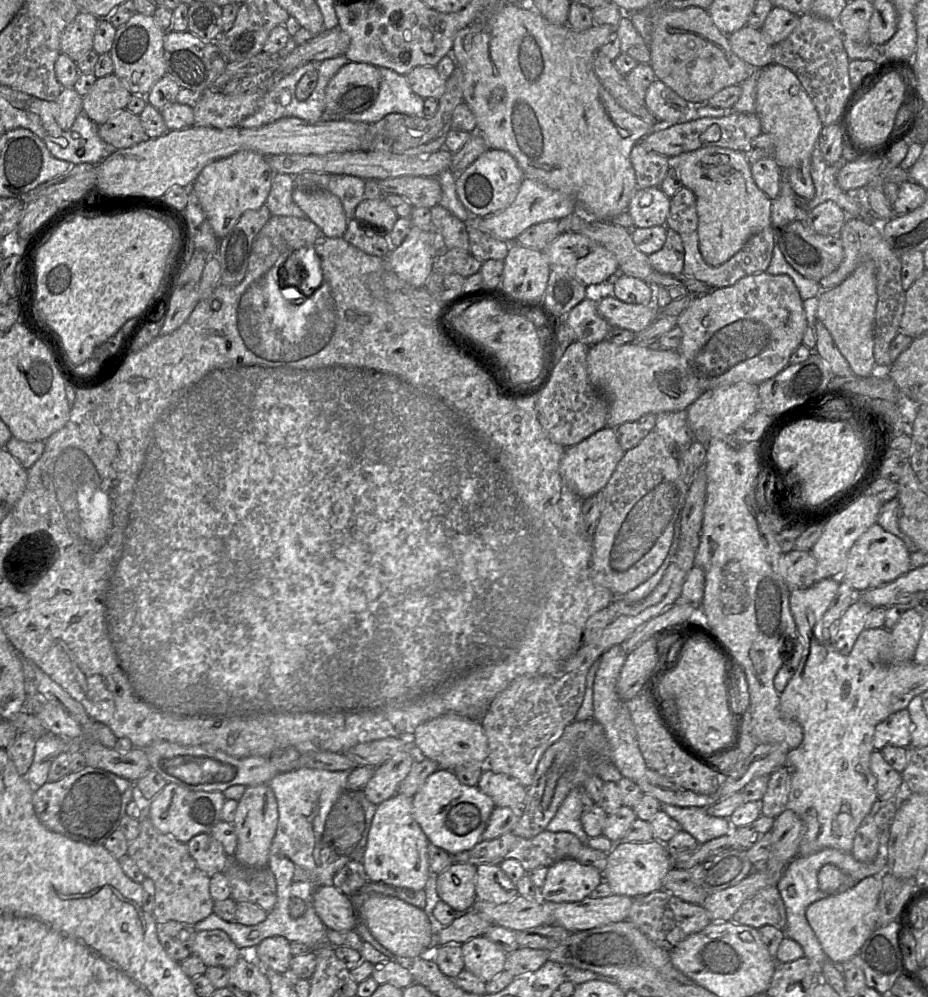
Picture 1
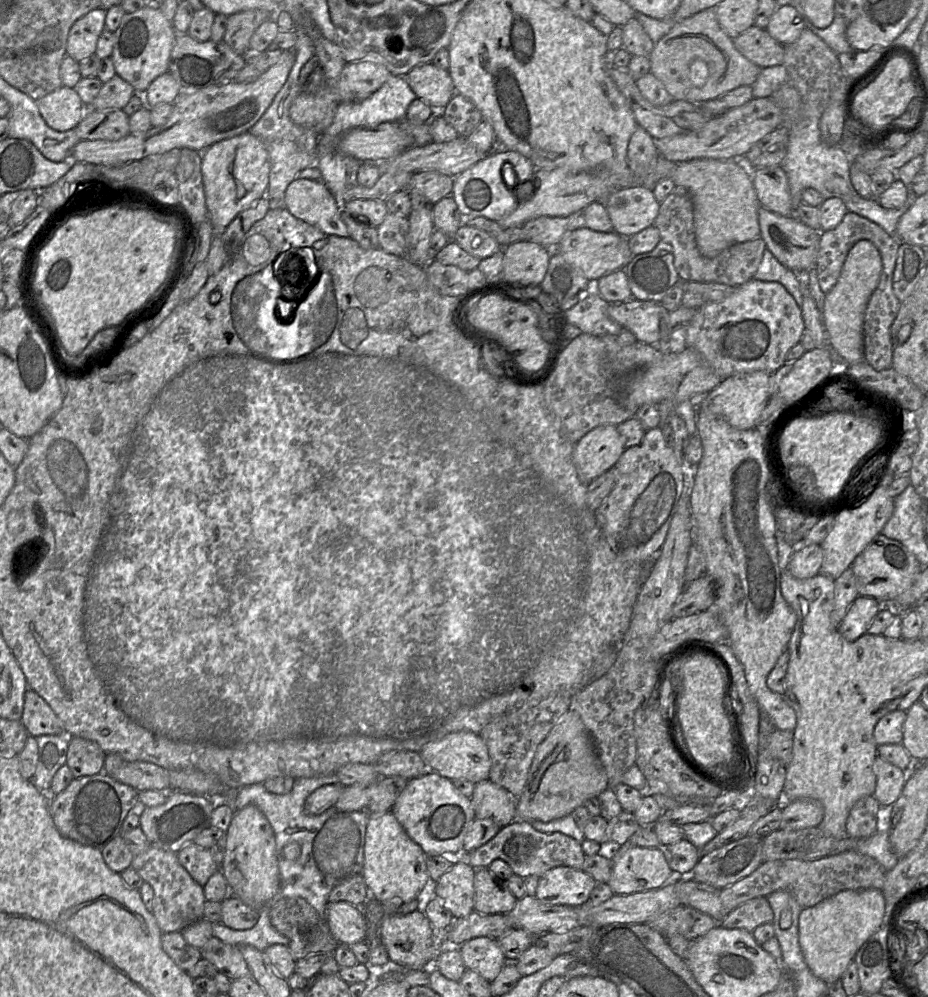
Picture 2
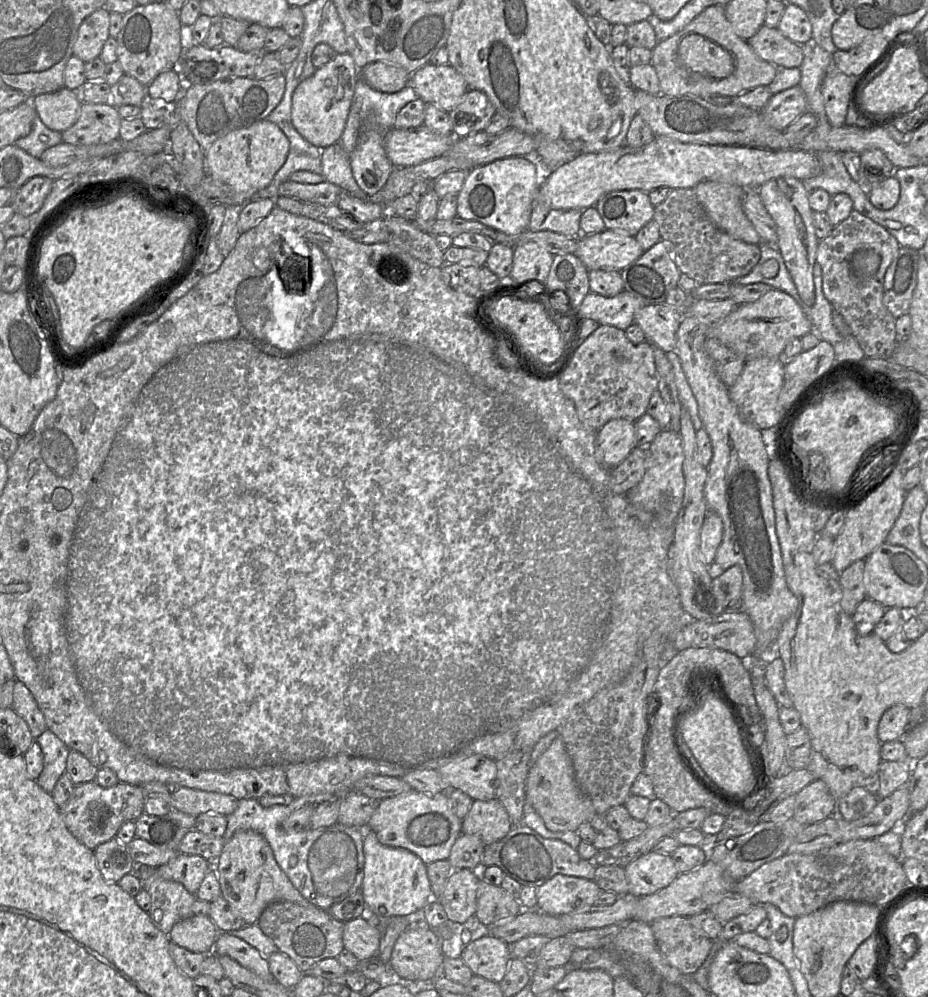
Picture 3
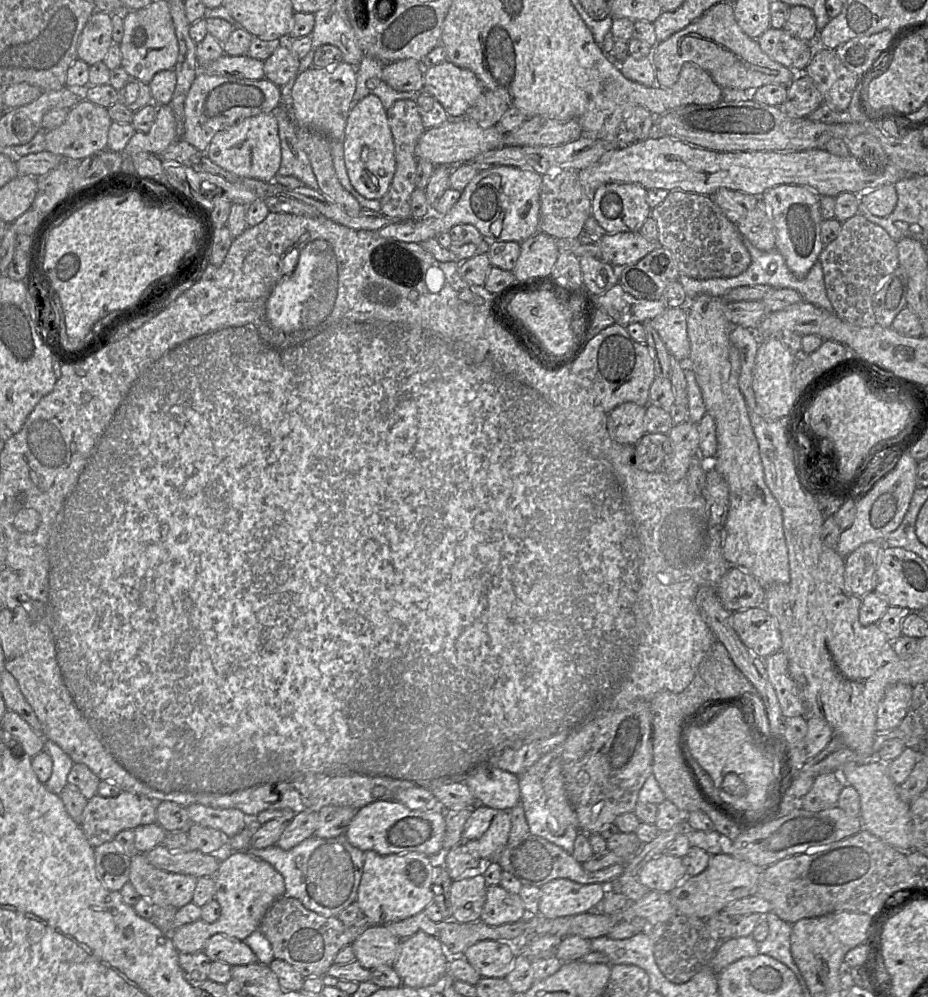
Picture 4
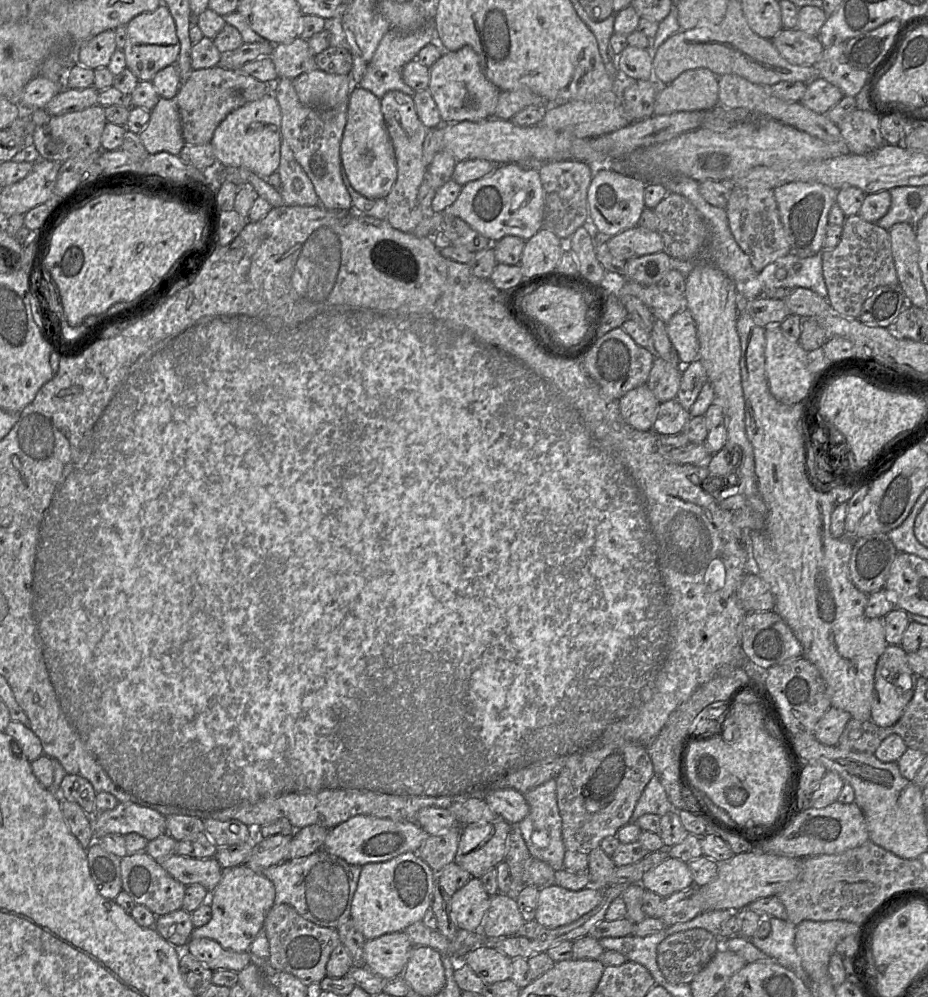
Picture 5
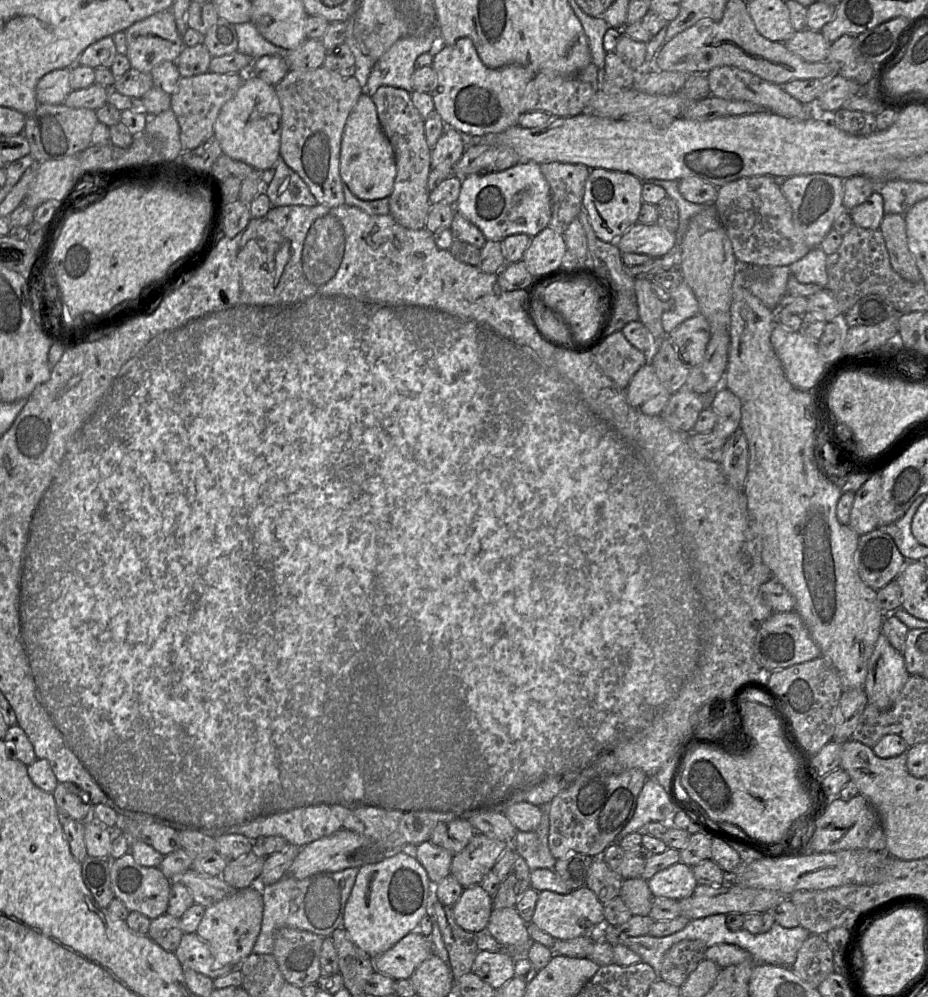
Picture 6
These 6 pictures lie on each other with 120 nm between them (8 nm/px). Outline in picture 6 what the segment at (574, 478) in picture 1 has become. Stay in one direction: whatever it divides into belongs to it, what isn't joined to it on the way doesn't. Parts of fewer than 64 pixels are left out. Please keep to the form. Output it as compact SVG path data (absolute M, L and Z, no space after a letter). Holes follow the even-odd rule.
M648 362L632 377L626 396L629 404L649 416L660 416L671 394L659 380L653 365Z

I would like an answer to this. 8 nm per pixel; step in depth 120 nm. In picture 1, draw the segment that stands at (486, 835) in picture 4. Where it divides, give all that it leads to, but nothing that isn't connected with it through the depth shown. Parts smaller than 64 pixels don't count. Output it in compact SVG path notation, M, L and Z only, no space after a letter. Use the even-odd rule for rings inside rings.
M484 767L477 787L488 795L495 807L522 809L527 788L518 780Z

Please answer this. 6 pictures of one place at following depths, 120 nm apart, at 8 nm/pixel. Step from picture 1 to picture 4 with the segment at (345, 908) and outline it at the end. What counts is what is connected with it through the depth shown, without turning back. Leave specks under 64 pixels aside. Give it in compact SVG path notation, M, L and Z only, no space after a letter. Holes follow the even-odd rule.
M376 925L368 927L351 946L356 961L372 971L381 965L394 968L400 941L386 925Z

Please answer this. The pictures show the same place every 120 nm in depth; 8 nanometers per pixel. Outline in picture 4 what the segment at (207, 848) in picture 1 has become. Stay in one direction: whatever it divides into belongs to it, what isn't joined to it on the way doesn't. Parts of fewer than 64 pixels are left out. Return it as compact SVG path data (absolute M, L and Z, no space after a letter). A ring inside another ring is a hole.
M144 854L131 856L129 882L153 905L177 909L191 902L198 878L154 867Z

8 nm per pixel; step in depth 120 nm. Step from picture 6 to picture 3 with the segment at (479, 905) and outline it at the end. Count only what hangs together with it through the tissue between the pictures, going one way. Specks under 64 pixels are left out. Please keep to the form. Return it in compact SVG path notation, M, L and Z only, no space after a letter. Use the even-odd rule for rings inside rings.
M467 868L453 869L440 897L450 922L466 923L475 916L481 873Z

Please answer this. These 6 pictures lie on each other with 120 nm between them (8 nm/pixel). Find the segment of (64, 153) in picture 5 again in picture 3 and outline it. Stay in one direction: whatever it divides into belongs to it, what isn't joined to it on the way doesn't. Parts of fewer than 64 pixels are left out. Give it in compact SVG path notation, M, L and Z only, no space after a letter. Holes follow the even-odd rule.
M81 104L77 121L61 132L62 143L71 145L106 144L119 138L122 118L109 104Z

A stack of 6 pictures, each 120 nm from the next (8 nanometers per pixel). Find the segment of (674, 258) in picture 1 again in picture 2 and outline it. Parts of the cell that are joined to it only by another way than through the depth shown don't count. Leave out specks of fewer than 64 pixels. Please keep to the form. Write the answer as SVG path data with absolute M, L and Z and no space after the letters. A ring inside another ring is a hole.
M664 240L650 252L633 256L625 266L632 296L637 300L660 303L680 281L674 267L673 248Z

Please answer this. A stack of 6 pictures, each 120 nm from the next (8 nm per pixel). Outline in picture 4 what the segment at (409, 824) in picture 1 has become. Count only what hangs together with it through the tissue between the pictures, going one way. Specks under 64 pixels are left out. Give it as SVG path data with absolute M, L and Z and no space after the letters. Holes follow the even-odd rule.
M373 850L364 852L364 866L356 902L372 925L387 925L414 916L433 902L433 871L435 861L422 853L380 855Z

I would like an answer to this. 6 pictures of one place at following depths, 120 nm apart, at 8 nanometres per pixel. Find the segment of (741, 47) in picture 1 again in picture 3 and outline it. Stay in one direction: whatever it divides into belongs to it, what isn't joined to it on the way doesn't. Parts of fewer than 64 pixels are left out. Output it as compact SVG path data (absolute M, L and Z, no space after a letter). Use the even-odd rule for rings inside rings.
M763 25L747 42L760 58L777 68L799 68L804 59L804 47L785 37L778 28Z

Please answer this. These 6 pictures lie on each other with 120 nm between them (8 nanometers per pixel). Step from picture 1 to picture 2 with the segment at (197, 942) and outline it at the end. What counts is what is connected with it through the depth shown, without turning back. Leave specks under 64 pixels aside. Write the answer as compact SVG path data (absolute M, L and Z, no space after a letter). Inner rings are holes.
M212 937L199 950L202 953L202 958L212 963L217 972L224 974L232 981L251 975L238 946L227 944Z

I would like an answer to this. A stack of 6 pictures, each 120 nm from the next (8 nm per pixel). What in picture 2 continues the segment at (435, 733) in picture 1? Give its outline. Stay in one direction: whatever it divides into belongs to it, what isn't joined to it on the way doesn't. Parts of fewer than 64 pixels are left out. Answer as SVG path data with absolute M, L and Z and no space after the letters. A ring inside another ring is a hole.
M470 731L448 733L442 738L425 743L420 752L428 771L450 780L465 779L474 784L489 779L491 760L488 748L480 734Z

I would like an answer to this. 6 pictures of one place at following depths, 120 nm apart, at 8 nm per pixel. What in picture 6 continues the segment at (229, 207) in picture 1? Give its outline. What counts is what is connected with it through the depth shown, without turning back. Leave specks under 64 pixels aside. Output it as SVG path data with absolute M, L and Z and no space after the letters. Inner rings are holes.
M251 74L245 75L242 85L236 94L223 105L214 124L214 136L223 154L250 165L256 171L271 168L280 156L282 108L274 86Z

